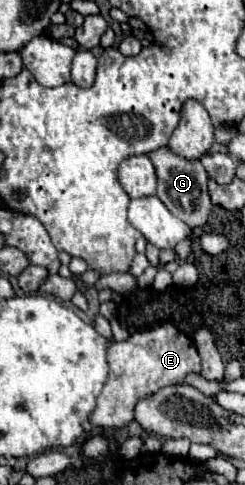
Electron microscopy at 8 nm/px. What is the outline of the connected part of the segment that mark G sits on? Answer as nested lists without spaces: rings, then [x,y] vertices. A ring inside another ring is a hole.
[[[160,147],[156,151],[148,153],[150,161],[154,163],[156,169],[156,177],[158,177],[158,189],[156,195],[162,199],[162,203],[166,203],[168,211],[172,215],[176,215],[178,219],[182,219],[186,225],[194,227],[202,227],[208,219],[208,213],[212,209],[210,197],[208,197],[208,173],[202,167],[202,163],[190,161],[186,157],[176,155],[174,151],[170,151],[170,147]]]

